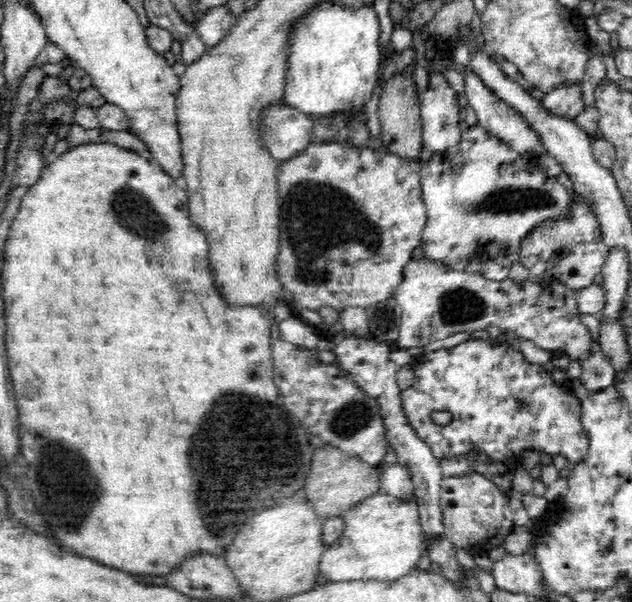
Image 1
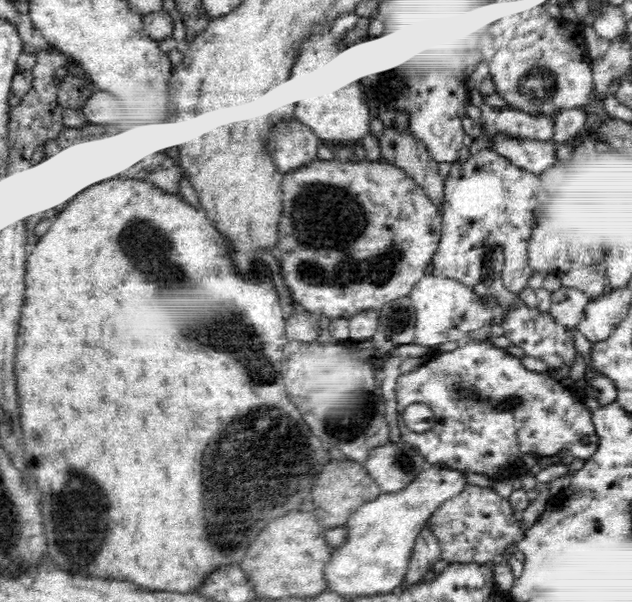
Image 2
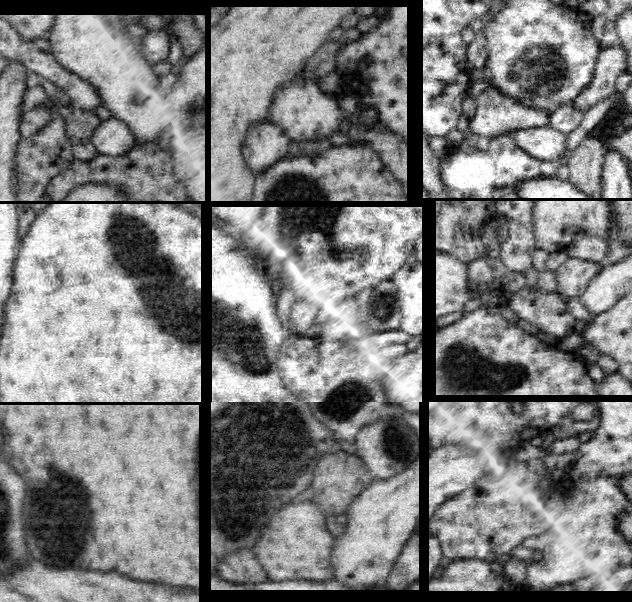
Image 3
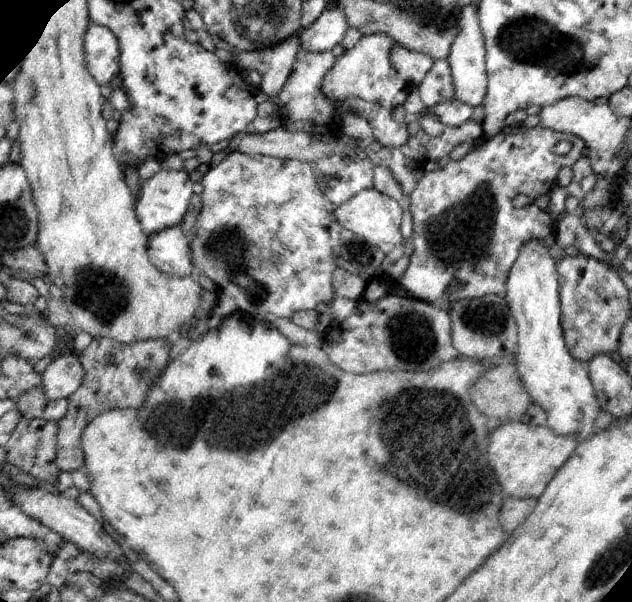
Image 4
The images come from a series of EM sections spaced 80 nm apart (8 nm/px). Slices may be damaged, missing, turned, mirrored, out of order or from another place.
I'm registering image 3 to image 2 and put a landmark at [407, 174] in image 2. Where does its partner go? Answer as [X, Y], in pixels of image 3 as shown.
[379, 155]

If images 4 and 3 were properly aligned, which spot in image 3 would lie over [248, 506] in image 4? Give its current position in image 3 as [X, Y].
[110, 354]

